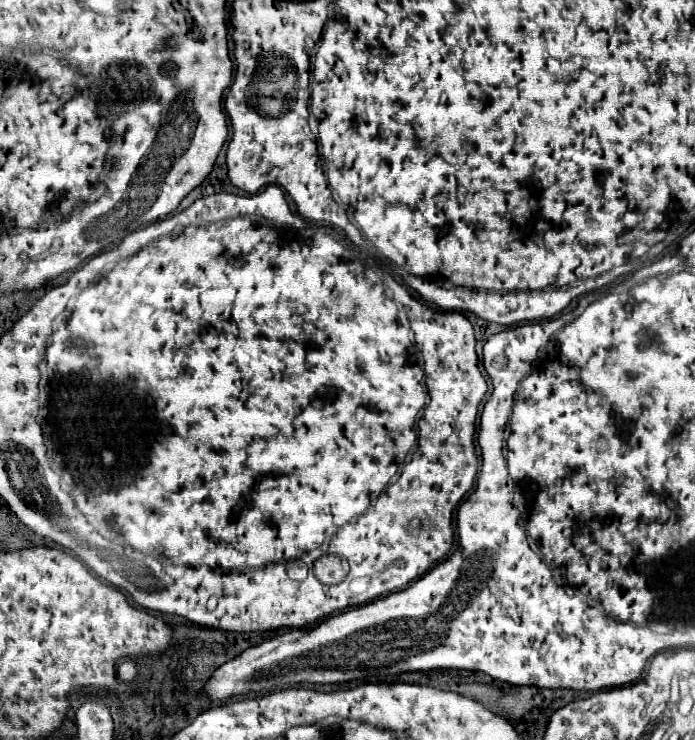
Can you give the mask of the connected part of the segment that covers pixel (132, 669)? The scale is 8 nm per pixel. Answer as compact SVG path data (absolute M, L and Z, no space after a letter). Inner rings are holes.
M124 661L118 665L118 677L124 681L124 683L130 683L136 679L136 673L138 673L138 665L136 661Z

